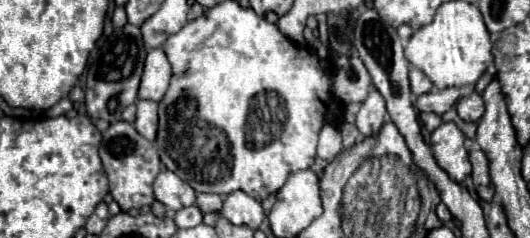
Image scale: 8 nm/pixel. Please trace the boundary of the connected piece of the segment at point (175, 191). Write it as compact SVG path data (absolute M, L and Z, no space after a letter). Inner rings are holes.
M162 170L154 180L154 196L158 202L168 206L170 210L180 210L184 206L192 206L196 202L196 194L192 186L180 180L174 172Z

